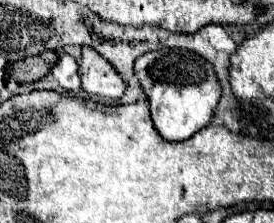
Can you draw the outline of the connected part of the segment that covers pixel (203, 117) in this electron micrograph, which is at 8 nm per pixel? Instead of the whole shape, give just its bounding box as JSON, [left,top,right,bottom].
[135,48,221,142]

